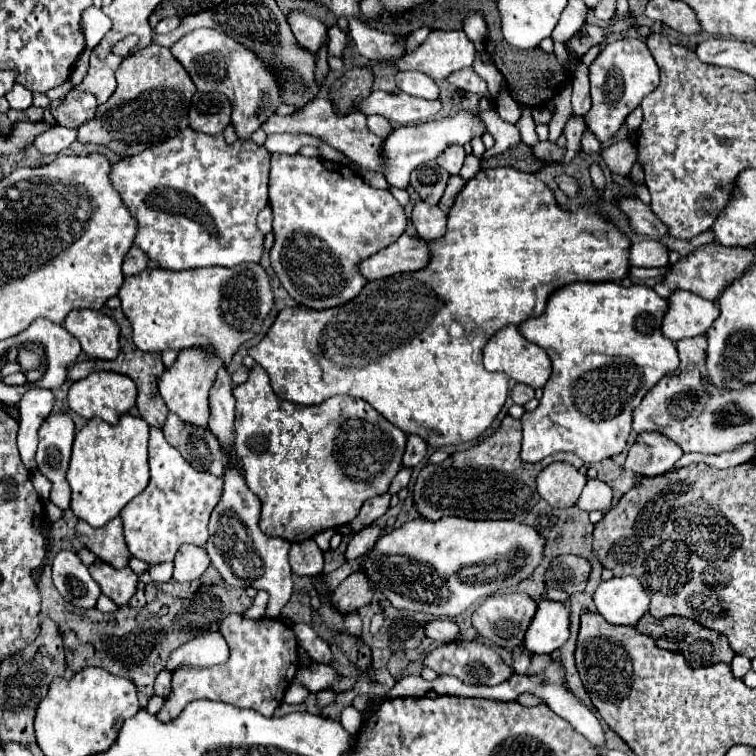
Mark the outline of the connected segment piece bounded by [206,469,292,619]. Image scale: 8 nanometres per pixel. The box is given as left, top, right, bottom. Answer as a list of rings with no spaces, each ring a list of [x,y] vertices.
[[[226,469],[222,499],[210,517],[210,539],[206,543],[206,551],[210,555],[212,565],[220,571],[222,579],[228,585],[232,587],[250,585],[256,587],[258,591],[266,591],[270,597],[266,617],[278,619],[292,595],[292,571],[288,563],[288,553],[292,545],[288,541],[270,539],[264,533],[260,533],[258,519],[260,519],[258,497],[250,493],[238,469]]]

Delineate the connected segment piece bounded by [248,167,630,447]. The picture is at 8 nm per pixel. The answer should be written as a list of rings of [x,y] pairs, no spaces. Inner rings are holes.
[[[496,167],[496,169],[482,169],[482,171],[476,173],[476,177],[466,181],[464,189],[458,193],[458,197],[456,197],[456,201],[454,201],[454,205],[448,213],[446,235],[440,237],[440,239],[426,241],[426,245],[430,249],[430,261],[420,271],[370,281],[370,283],[364,285],[364,289],[360,291],[358,297],[354,297],[352,301],[348,301],[344,305],[332,307],[332,309],[316,311],[316,309],[308,309],[308,307],[294,307],[294,309],[286,307],[278,313],[278,317],[276,317],[274,325],[270,327],[270,331],[266,333],[266,337],[256,347],[248,349],[248,355],[258,365],[262,365],[264,371],[270,375],[272,389],[280,399],[292,401],[296,405],[320,405],[322,401],[326,401],[330,397],[350,395],[354,399],[362,399],[362,401],[370,403],[392,425],[402,429],[406,435],[422,437],[426,441],[426,445],[430,445],[430,447],[446,447],[446,445],[458,445],[458,443],[474,441],[480,433],[484,433],[490,427],[490,423],[500,413],[500,409],[502,409],[502,405],[506,403],[506,397],[508,397],[508,377],[504,373],[488,373],[482,367],[482,347],[486,345],[486,341],[494,333],[498,333],[502,327],[512,325],[512,323],[520,325],[524,319],[542,313],[548,295],[552,291],[556,291],[558,287],[562,287],[562,285],[568,285],[568,283],[574,283],[574,281],[620,281],[628,273],[628,247],[630,247],[630,241],[628,241],[626,235],[618,233],[618,229],[614,225],[600,219],[588,207],[578,209],[574,213],[568,213],[568,211],[560,209],[554,203],[552,191],[540,179],[536,179],[536,175],[522,173],[522,171],[516,171],[512,167]],[[452,321],[466,323],[466,331],[460,337],[450,335]]]

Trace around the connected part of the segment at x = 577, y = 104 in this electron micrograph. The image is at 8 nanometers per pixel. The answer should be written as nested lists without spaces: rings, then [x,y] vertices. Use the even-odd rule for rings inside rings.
[[[581,61],[578,62],[572,80],[572,111],[574,115],[584,117],[591,108],[589,68]]]

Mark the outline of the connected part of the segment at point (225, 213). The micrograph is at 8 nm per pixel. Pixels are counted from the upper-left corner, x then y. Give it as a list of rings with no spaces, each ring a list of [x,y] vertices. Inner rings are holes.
[[[190,127],[184,129],[180,135],[172,137],[170,141],[158,143],[140,155],[132,155],[130,161],[120,161],[114,163],[112,167],[112,183],[116,185],[116,191],[120,193],[122,201],[128,205],[132,217],[138,221],[138,237],[134,239],[134,245],[142,247],[152,261],[158,261],[160,267],[166,269],[198,269],[198,267],[236,267],[240,263],[260,263],[262,253],[264,253],[264,233],[256,227],[256,215],[268,205],[268,171],[270,171],[270,153],[264,147],[258,147],[254,141],[234,141],[228,145],[222,135],[204,135],[204,133],[194,133]]]

